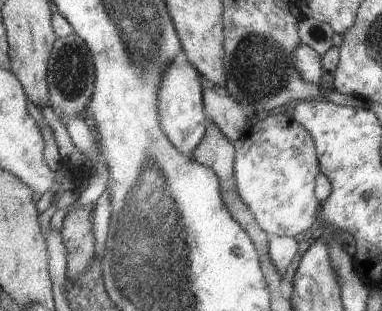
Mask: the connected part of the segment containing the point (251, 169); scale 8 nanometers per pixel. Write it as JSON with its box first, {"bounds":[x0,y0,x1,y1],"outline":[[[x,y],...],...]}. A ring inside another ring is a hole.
{"bounds":[236,110,322,237],"outline":[[[283,110],[271,113],[262,121],[249,127],[237,143],[236,181],[242,199],[249,205],[259,226],[272,236],[295,237],[315,225],[319,219],[322,200],[316,197],[316,182],[320,171],[317,147],[311,133]]]}

